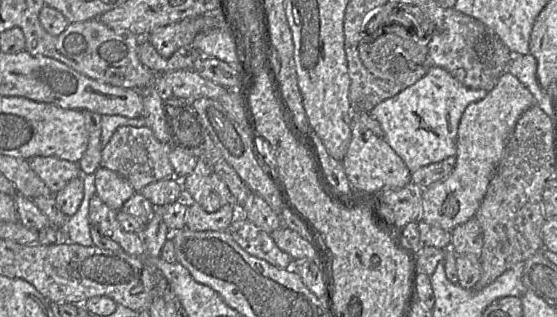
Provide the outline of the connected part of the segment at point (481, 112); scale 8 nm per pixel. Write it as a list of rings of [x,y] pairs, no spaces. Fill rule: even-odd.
[[[504,73],[496,86],[480,101],[467,106],[458,126],[456,164],[453,171],[444,180],[424,189],[422,216],[427,223],[452,231],[458,225],[475,216],[486,194],[488,185],[500,162],[504,148],[511,137],[519,117],[530,107],[536,105],[532,93],[512,74]]]

